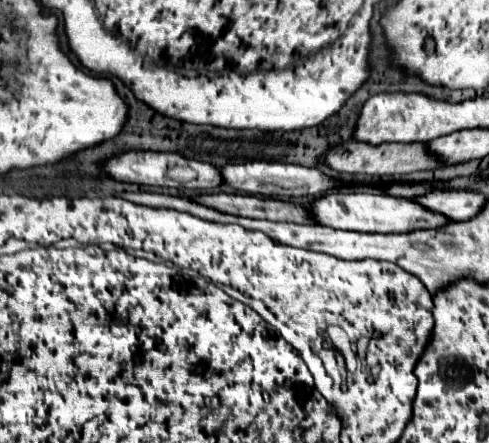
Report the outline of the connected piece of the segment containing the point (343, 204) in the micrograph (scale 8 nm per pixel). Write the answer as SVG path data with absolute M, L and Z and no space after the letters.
M330 192L324 198L316 200L312 206L314 218L322 226L340 228L340 230L356 230L356 232L410 232L410 230L428 230L430 226L446 226L446 222L452 222L444 214L438 214L434 210L426 210L426 206L404 200L404 198L392 198L386 194L362 194L362 192Z

